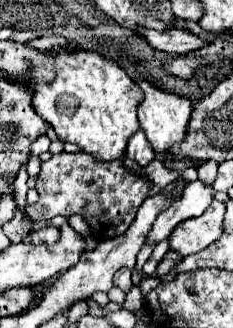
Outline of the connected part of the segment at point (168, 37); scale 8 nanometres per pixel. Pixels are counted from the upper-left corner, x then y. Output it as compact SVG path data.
M171 29L167 33L155 33L155 31L143 31L145 39L149 45L153 45L157 51L163 53L175 53L175 55L185 55L189 51L197 51L201 47L205 47L209 41L197 37L195 33L187 31L187 29Z

